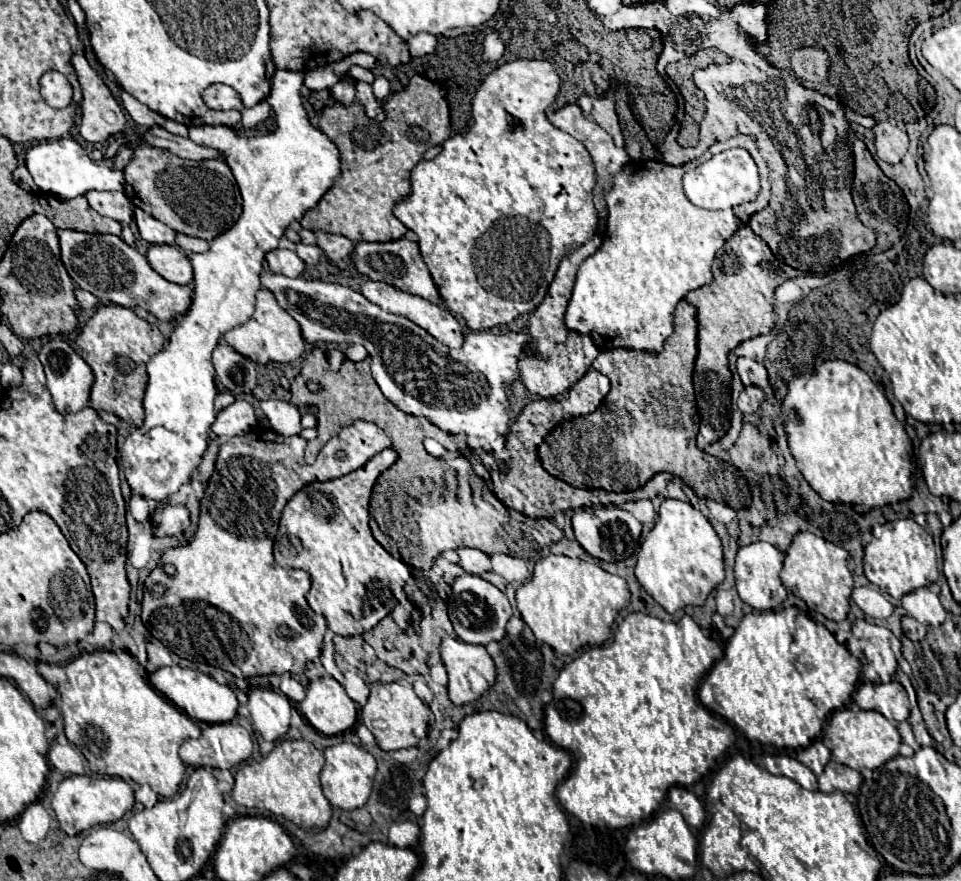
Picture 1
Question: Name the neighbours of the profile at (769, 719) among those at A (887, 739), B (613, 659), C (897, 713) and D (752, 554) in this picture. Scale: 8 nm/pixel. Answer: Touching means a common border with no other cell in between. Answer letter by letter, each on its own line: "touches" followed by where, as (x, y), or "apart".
A: touches (830, 715)
B: touches (705, 705)
C: touches (852, 695)
D: touches (765, 610)

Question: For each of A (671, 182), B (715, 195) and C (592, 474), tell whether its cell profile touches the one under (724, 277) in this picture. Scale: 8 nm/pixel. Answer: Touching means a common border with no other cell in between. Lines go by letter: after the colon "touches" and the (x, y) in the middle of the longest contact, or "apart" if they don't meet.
A: touches (712, 264)
B: apart
C: touches (693, 373)

